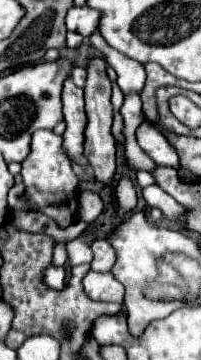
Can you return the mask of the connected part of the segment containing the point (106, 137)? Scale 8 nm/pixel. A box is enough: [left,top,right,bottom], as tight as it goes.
[85,59,115,185]

